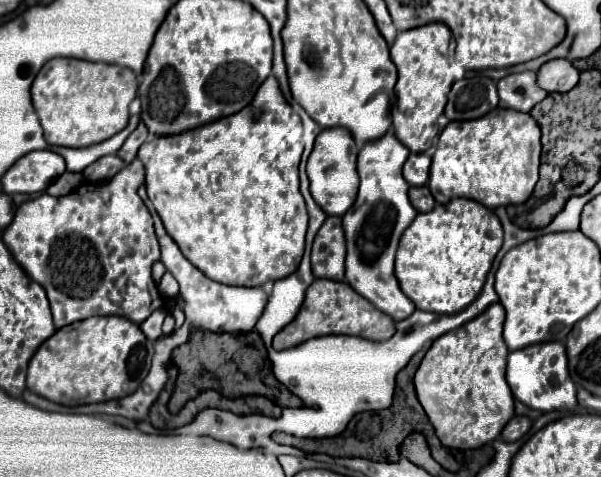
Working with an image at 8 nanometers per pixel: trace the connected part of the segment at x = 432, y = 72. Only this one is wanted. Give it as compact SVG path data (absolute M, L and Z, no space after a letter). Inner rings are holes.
M428 23L410 31L398 33L390 59L398 69L398 83L394 87L396 100L390 108L392 129L398 141L410 149L410 153L424 153L432 147L438 135L438 117L444 113L448 91L454 77L448 67L450 29L444 23Z

